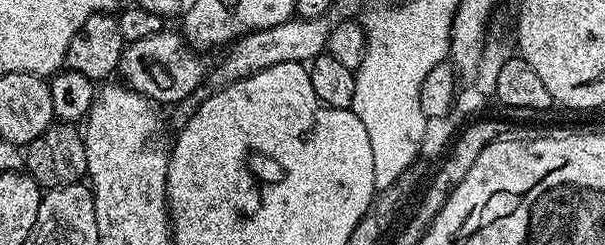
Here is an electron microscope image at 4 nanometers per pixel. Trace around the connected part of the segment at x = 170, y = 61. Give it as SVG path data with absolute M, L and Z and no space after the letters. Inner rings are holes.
M171 28L160 30L154 36L146 36L146 40L134 40L127 43L124 55L120 57L118 71L123 85L128 89L146 96L151 102L178 104L190 97L205 81L206 65L199 53L184 41L183 33L176 34Z

